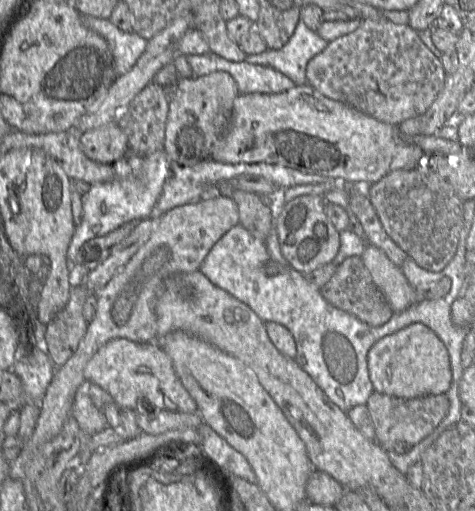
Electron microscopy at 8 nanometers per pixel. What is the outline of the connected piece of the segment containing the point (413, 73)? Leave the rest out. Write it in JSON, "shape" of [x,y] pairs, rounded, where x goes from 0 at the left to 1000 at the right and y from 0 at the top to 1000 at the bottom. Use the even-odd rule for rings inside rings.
{"shape":[[[806,31],[798,39],[762,39],[760,49],[747,61],[693,82],[688,92],[678,102],[661,110],[648,121],[644,129],[644,155],[646,164],[695,194],[737,205],[802,239],[823,245],[840,245],[855,233],[888,227],[901,215],[901,211],[912,204],[912,200],[916,200],[920,188],[935,172],[939,141],[928,115],[914,108],[907,98],[888,82],[880,70],[878,61],[865,55],[859,47],[834,47]]]}

